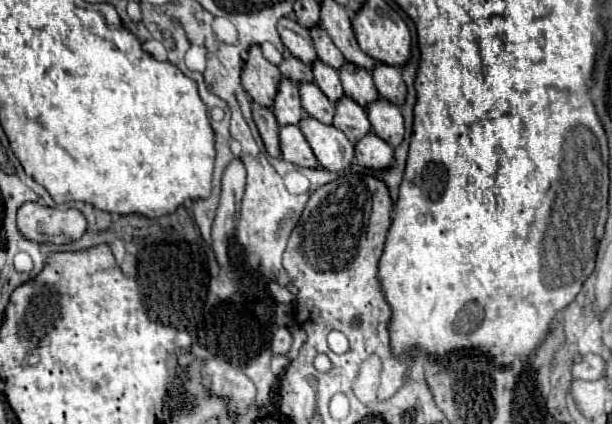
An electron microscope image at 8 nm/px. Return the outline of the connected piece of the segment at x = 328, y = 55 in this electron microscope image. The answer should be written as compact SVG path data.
M316 26L316 28L310 30L310 34L312 34L312 40L314 40L314 48L316 48L316 52L318 52L318 58L320 58L324 64L340 70L340 68L346 64L346 60L344 60L342 52L334 46L334 42L330 40L330 36L324 32L324 28Z

